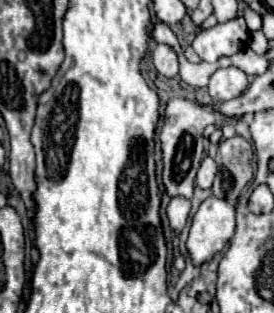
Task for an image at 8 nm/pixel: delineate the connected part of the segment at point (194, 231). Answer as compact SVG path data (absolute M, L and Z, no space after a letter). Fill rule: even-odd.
M208 197L192 217L190 235L186 241L194 265L202 265L236 233L236 203L228 199Z

